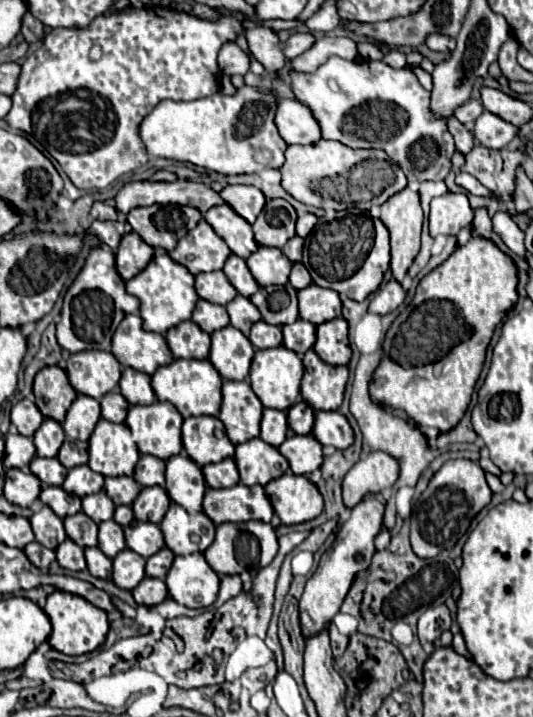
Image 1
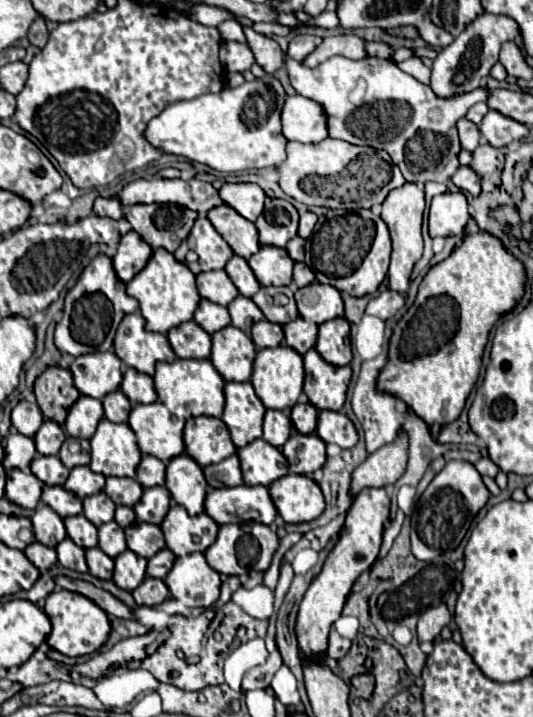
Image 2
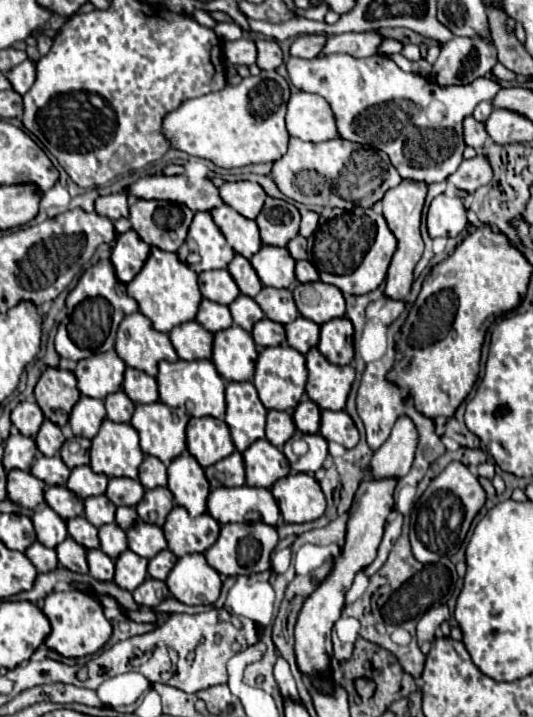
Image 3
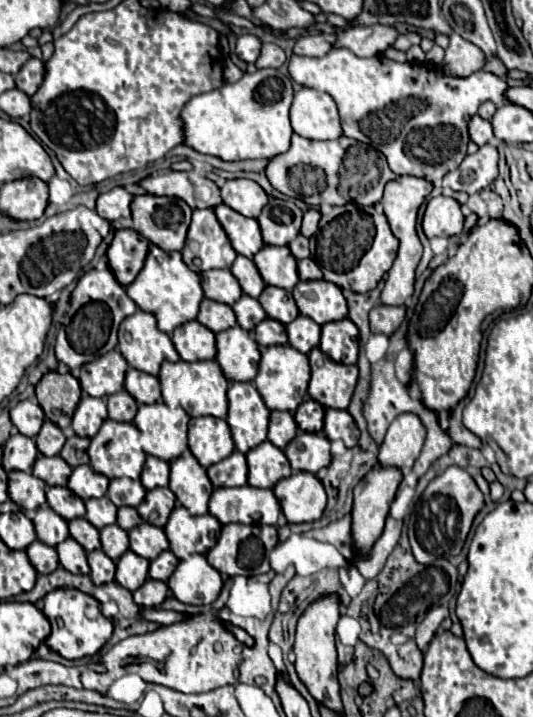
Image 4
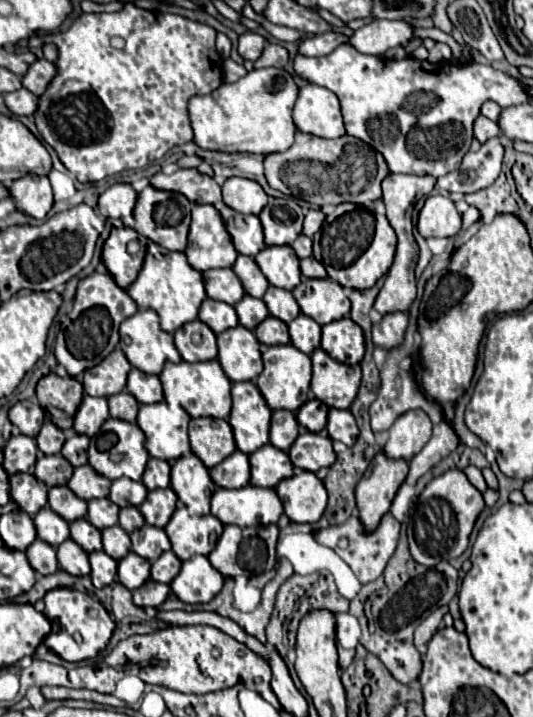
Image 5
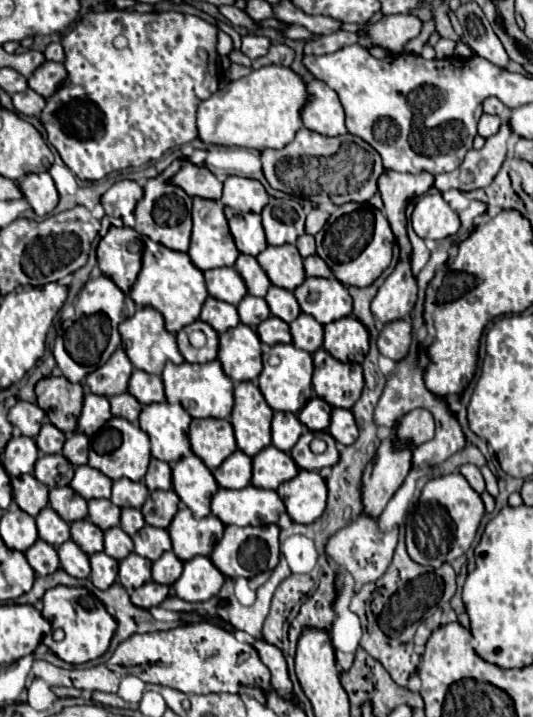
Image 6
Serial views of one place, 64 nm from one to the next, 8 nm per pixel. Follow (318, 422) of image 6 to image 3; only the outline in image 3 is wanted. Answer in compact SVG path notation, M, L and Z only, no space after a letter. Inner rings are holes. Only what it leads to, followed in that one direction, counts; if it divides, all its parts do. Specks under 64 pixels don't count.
M300 402L294 408L292 420L296 424L296 430L304 432L304 434L314 434L318 430L318 422L320 422L320 408L314 402Z

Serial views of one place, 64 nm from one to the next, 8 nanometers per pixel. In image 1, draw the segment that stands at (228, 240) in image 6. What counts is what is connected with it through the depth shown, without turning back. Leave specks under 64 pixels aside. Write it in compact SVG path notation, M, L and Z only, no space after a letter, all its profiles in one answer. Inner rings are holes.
M202 220L168 254L174 262L186 266L196 276L200 272L222 270L226 258L232 252L226 246L226 242L212 230L212 226L206 220ZM190 256L192 256L192 260L190 260Z

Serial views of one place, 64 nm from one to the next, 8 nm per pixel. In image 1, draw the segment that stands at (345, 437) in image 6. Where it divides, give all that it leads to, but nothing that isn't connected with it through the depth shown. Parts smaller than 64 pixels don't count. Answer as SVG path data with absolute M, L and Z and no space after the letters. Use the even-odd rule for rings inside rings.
M316 412L314 414L314 428L312 436L322 446L346 448L354 442L354 432L340 412Z

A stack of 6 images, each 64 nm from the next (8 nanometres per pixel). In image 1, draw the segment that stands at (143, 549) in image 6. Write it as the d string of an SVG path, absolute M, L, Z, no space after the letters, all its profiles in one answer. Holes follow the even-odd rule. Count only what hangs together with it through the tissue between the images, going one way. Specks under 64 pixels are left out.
M132 522L124 528L124 536L126 546L144 558L150 558L150 554L156 554L164 546L162 530L152 522Z

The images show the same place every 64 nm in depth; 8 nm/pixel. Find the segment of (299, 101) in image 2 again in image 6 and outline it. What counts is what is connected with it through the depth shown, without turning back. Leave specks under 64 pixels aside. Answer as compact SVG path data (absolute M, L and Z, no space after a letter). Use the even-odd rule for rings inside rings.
M308 80L306 84L308 100L300 110L304 128L318 132L322 136L340 136L346 134L344 110L338 100L338 94L330 90L324 82Z

